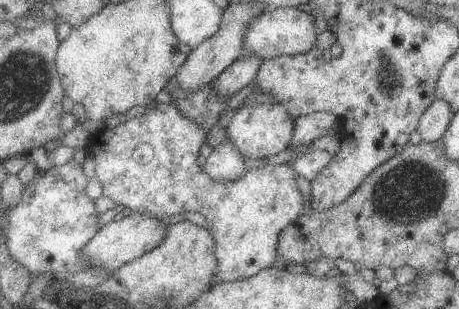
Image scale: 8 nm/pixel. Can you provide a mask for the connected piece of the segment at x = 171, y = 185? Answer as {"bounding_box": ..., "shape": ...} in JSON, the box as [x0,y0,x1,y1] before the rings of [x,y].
{"bounding_box":[86,101,304,282],"shape":[[[155,101],[147,106],[144,114],[136,116],[134,118],[124,120],[118,119],[114,121],[111,125],[104,129],[100,129],[95,133],[90,135],[88,146],[86,151],[90,152],[95,158],[95,176],[98,181],[101,182],[103,186],[103,194],[110,197],[120,209],[124,209],[126,212],[134,213],[148,213],[149,215],[157,216],[168,216],[175,215],[178,211],[194,211],[198,214],[202,214],[207,220],[207,230],[216,239],[215,241],[215,255],[217,258],[217,265],[219,271],[216,275],[216,282],[230,282],[238,279],[245,279],[258,274],[261,270],[268,267],[274,267],[276,263],[277,254],[277,244],[279,241],[280,233],[288,225],[292,225],[297,218],[302,215],[304,209],[304,200],[302,199],[302,193],[298,189],[298,184],[296,183],[296,177],[299,175],[292,166],[292,163],[284,163],[281,165],[271,165],[269,163],[261,165],[259,163],[250,163],[247,169],[244,171],[243,175],[240,175],[234,180],[224,180],[218,181],[214,180],[204,169],[196,163],[196,158],[198,158],[202,144],[205,143],[208,130],[203,129],[200,125],[195,122],[189,121],[184,118],[183,115],[179,113],[177,106],[174,103],[159,103]]]}

